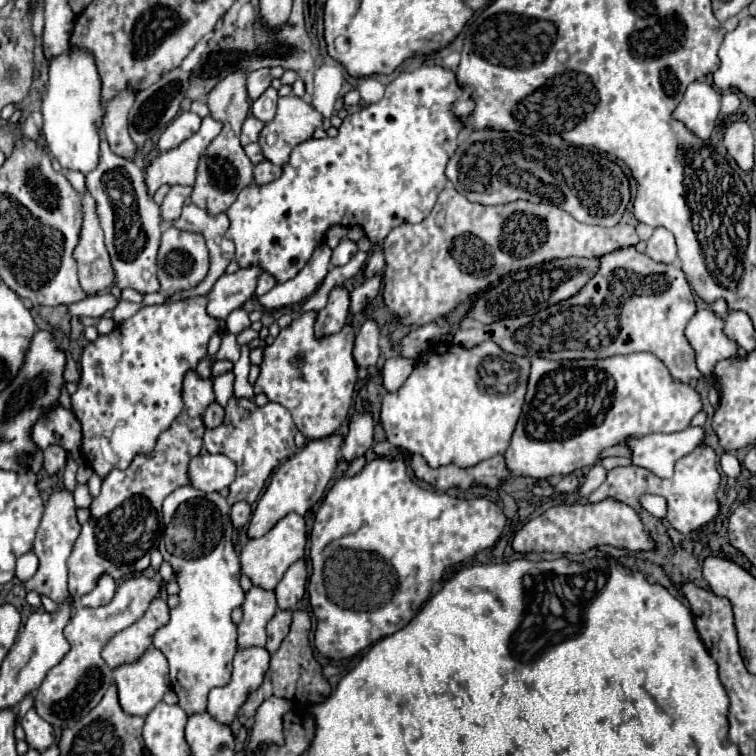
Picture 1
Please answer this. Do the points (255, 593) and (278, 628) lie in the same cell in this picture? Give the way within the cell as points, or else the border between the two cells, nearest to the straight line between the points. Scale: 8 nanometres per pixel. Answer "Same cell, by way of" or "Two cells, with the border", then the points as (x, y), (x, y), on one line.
Two cells, with the border (265, 647), (267, 642), (266, 626), (268, 625), (268, 622), (274, 617), (274, 614), (276, 614), (278, 609)

